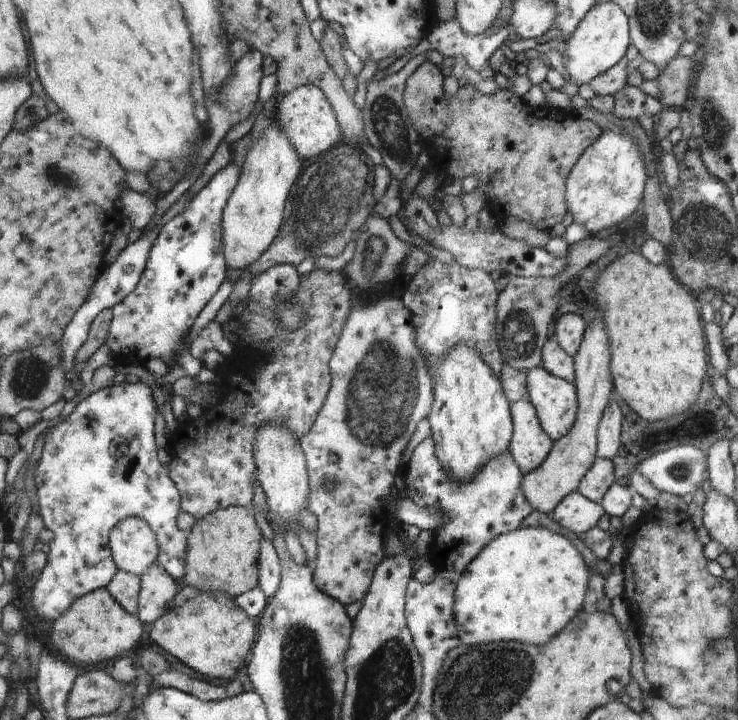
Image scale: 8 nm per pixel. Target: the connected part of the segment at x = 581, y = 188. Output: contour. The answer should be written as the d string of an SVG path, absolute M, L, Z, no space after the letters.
M622 128L601 133L574 166L566 182L566 202L574 222L597 235L609 233L638 211L646 188L646 162L638 144Z

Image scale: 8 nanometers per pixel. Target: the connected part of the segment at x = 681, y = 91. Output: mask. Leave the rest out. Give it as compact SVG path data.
M676 57L657 77L658 88L662 92L659 101L665 107L681 110L688 103L688 92L692 86L694 63L690 57Z

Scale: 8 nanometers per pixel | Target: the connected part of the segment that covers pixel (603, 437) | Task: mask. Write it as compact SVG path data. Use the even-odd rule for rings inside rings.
M616 401L610 402L597 430L597 457L612 461L620 448L622 410Z

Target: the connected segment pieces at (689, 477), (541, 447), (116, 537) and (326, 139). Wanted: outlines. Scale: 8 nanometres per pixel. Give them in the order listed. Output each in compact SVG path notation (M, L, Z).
M676 446L658 452L638 464L642 473L659 490L683 497L702 486L707 473L707 458L694 446Z
M528 400L512 404L512 418L513 439L509 452L525 475L548 460L554 441L541 427L537 410Z
M134 515L112 529L111 549L119 570L141 577L161 556L161 543L154 527L144 518Z
M301 85L293 92L286 93L280 104L276 104L273 118L278 120L282 130L286 130L286 136L293 143L294 150L310 162L315 157L332 149L332 144L338 140L340 130L332 112L332 104L326 100L326 96L320 87L313 85Z

